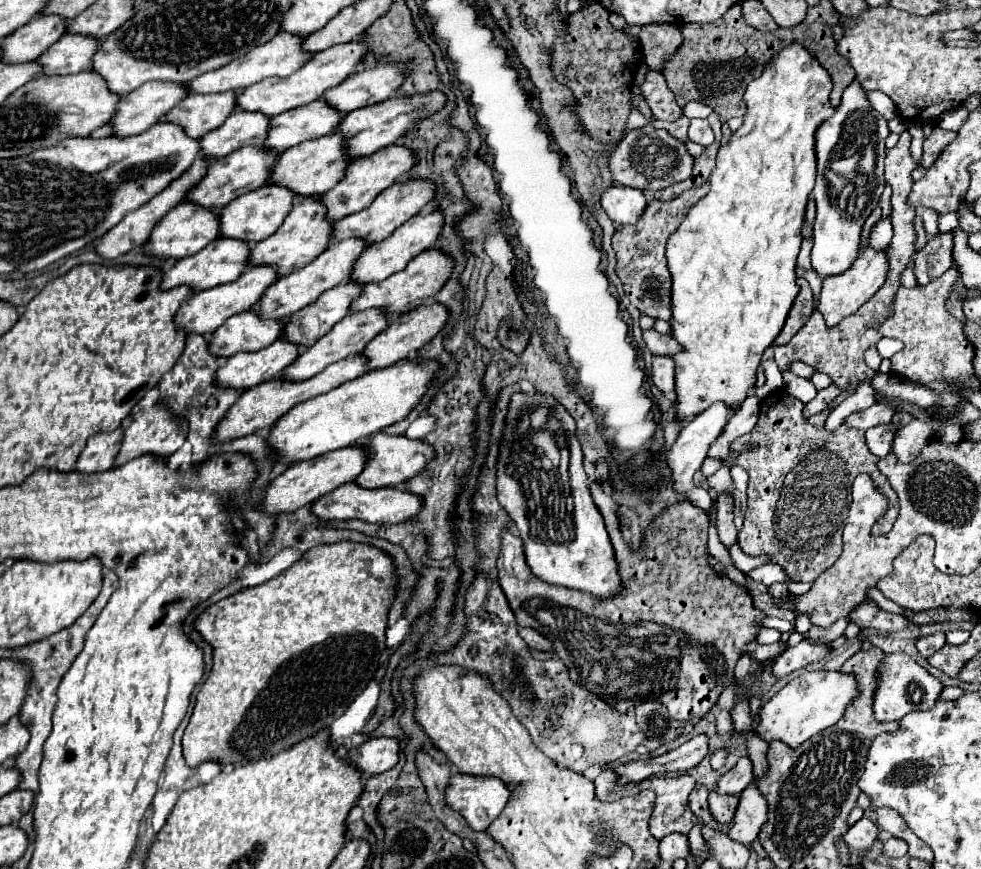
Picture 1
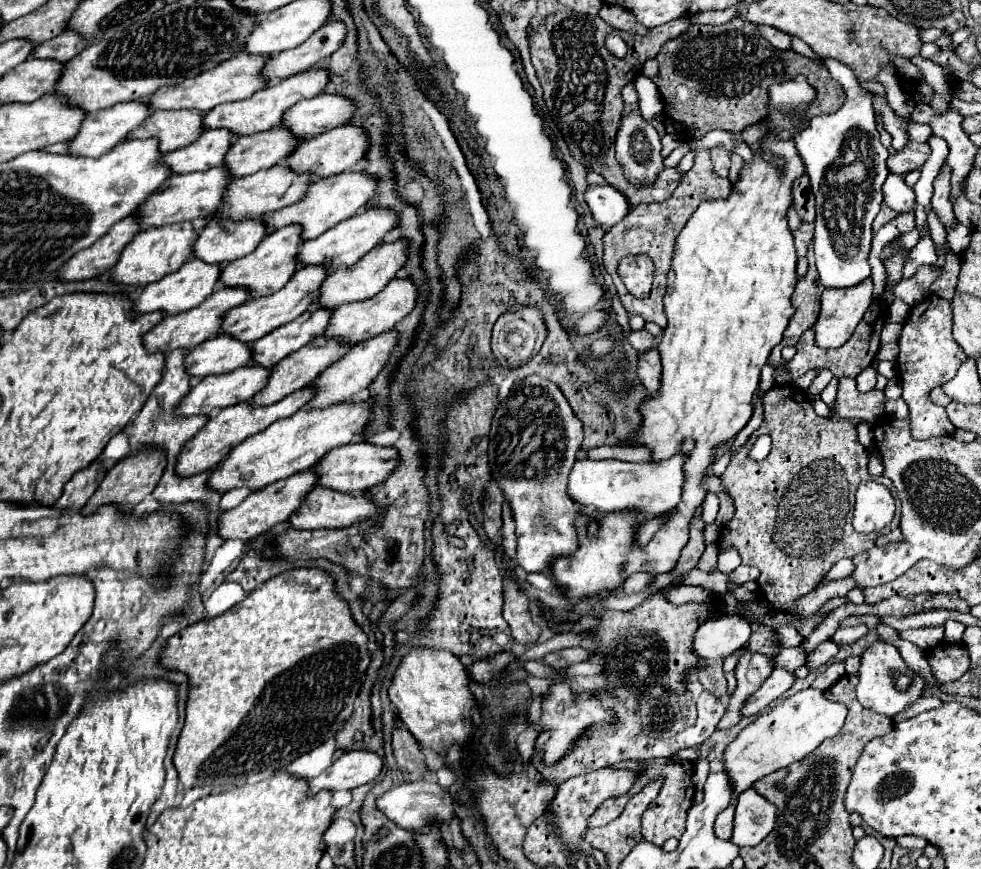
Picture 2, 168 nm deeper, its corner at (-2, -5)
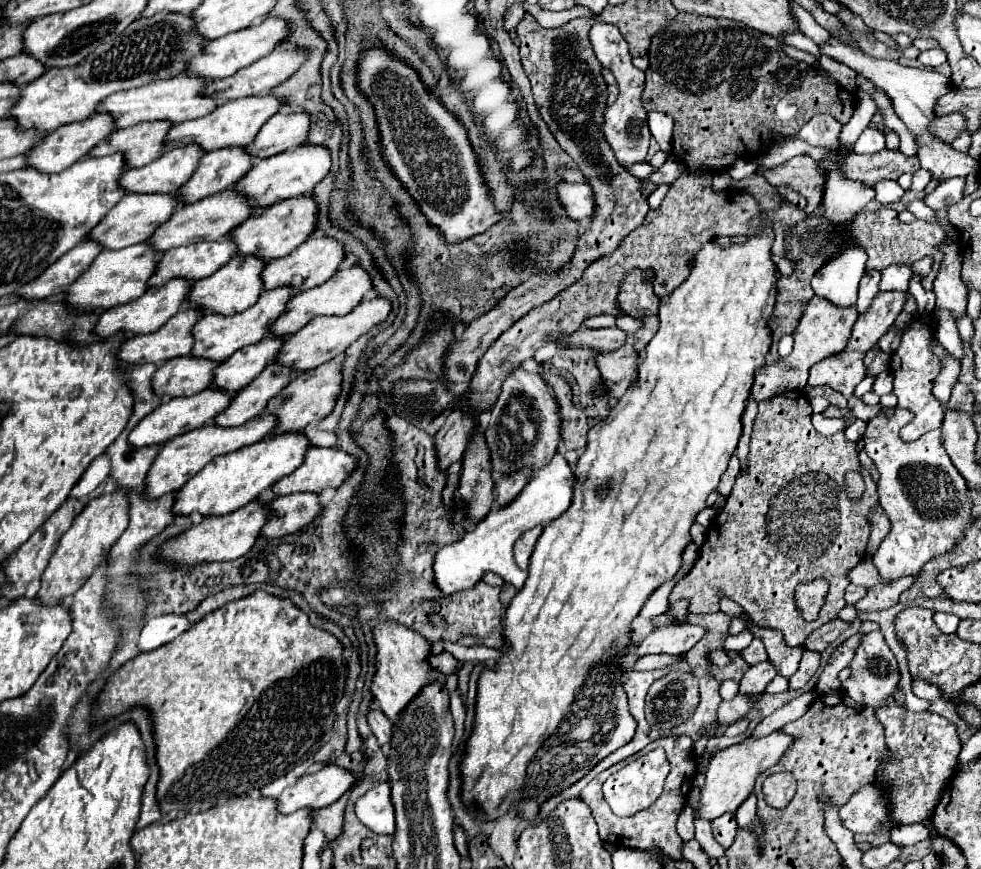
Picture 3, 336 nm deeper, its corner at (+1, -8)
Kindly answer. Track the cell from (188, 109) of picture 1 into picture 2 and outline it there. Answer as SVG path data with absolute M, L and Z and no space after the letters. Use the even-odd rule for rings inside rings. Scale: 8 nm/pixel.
M154 111L127 139L156 138L160 153L168 153L186 147L202 131L200 111Z

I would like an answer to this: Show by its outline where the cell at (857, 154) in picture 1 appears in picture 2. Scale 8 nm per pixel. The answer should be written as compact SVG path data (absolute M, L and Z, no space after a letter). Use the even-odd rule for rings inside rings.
M838 59L822 61L824 65L828 65L830 75L844 87L846 103L842 105L842 109L830 115L814 117L810 125L798 133L790 133L780 127L772 127L772 131L778 139L792 139L796 143L796 149L802 155L806 171L810 175L812 191L816 197L814 253L820 281L824 287L846 289L862 283L872 273L872 267L868 263L872 221L882 205L882 183L888 175L888 149L880 143L872 99L860 87L854 71ZM864 165L868 169L868 177L854 177L854 169L864 169ZM854 183L866 187L868 191L848 191Z

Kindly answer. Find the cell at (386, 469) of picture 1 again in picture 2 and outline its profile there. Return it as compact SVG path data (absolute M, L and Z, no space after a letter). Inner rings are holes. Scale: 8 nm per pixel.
M348 443L344 447L332 449L328 455L324 455L324 459L320 459L320 463L316 463L316 475L320 475L320 483L322 487L340 491L340 493L348 493L348 495L362 495L364 491L368 491L372 485L384 481L396 467L398 453L392 447L378 447L378 445L370 445L370 443Z

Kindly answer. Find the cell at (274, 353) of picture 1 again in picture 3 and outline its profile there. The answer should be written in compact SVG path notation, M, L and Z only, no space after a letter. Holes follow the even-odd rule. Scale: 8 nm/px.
M205 388L203 392L199 394L193 394L193 396L177 396L177 398L171 398L167 400L165 404L161 404L159 408L155 408L149 416L145 416L135 428L133 432L129 434L129 444L133 446L151 446L151 444L161 444L161 442L167 442L175 436L181 436L185 432L191 432L199 426L205 426L209 422L215 420L217 414L221 414L225 408L229 408L231 404L231 394L219 390L219 388Z

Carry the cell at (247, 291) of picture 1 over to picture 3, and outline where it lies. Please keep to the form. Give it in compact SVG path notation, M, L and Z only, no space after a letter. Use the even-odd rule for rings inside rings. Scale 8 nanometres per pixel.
M195 306L181 308L165 326L153 334L139 334L125 340L119 350L119 358L129 364L161 364L177 356L187 356L193 350L193 326L201 318L201 310Z

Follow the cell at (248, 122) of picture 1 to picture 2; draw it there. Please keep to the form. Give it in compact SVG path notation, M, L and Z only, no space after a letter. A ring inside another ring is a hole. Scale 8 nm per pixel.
M224 129L204 131L194 143L188 147L176 149L164 155L164 165L170 167L172 175L184 175L194 171L208 171L218 167L228 153L232 133Z

